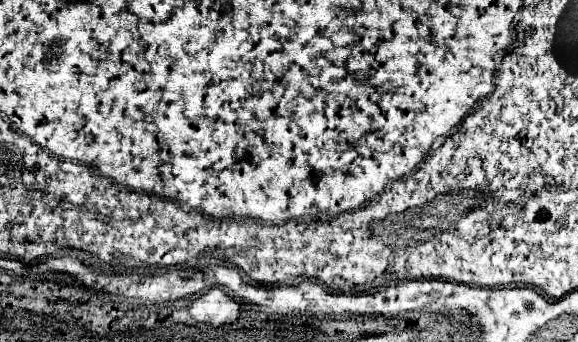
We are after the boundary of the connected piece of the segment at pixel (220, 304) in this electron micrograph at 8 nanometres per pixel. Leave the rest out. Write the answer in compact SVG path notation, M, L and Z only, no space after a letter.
M213 287L189 303L189 313L201 323L223 325L235 321L241 313L241 307L233 297L225 295L219 287Z

